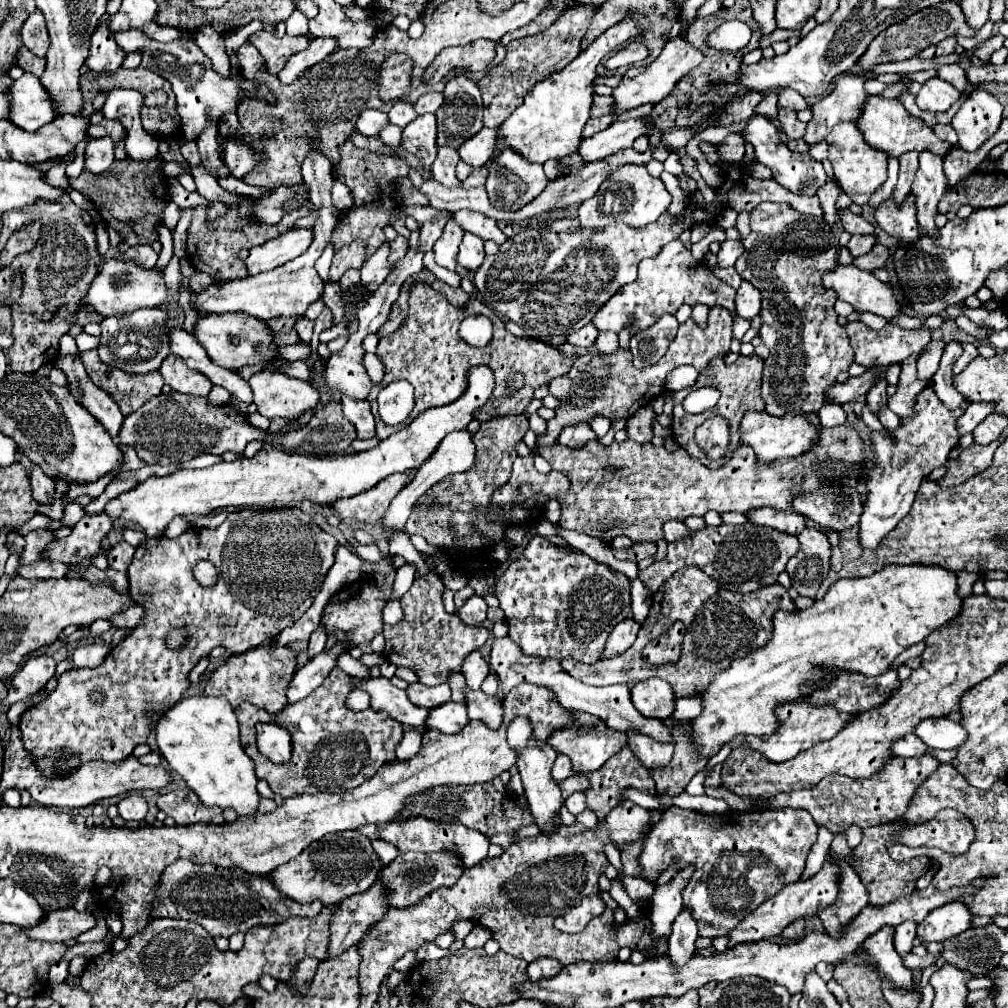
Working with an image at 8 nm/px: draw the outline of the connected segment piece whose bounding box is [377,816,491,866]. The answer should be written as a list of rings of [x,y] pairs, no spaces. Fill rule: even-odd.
[[[411,816],[409,820],[395,820],[389,824],[377,824],[377,830],[379,830],[379,838],[393,844],[399,850],[399,854],[405,854],[405,852],[431,854],[431,852],[439,852],[439,850],[453,850],[463,858],[465,866],[473,866],[473,864],[479,864],[481,860],[485,860],[487,850],[491,846],[489,836],[481,836],[481,832],[473,832],[457,822],[443,824],[437,820],[425,820],[425,816]]]

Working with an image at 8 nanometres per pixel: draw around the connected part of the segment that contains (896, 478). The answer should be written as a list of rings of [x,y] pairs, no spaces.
[[[925,388],[917,396],[915,416],[903,418],[903,426],[893,432],[895,444],[881,434],[873,432],[873,450],[875,450],[875,468],[867,476],[867,502],[863,506],[863,514],[859,520],[859,544],[861,548],[877,548],[881,540],[909,514],[919,484],[931,470],[945,464],[949,452],[957,446],[959,436],[955,428],[955,420],[963,414],[965,406],[959,410],[949,410],[935,396],[933,388]]]

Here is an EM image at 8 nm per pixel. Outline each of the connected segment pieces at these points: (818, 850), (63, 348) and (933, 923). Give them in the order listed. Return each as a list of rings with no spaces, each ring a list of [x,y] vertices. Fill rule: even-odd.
[[[821,826],[821,828],[819,828],[819,838],[817,838],[817,842],[813,844],[813,848],[811,848],[811,852],[809,852],[807,868],[805,868],[805,872],[803,872],[803,878],[809,878],[809,876],[813,876],[815,872],[819,872],[821,864],[823,864],[825,858],[829,856],[831,840],[833,840],[833,834],[831,834],[825,826]]]
[[[68,333],[64,334],[60,338],[59,353],[63,354],[63,356],[66,356],[67,354],[71,354],[73,356],[79,355],[79,352],[75,343],[75,339],[71,337]]]
[[[961,902],[945,904],[945,908],[935,908],[925,916],[921,924],[917,924],[917,938],[923,944],[935,940],[949,940],[967,928],[971,928],[971,912]]]

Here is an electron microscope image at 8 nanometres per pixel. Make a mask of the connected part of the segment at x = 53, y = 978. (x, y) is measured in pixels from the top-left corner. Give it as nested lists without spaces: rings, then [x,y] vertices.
[[[59,960],[57,964],[53,964],[53,968],[49,970],[49,982],[51,984],[59,984],[67,978],[67,968],[69,968],[69,962],[65,960]]]

